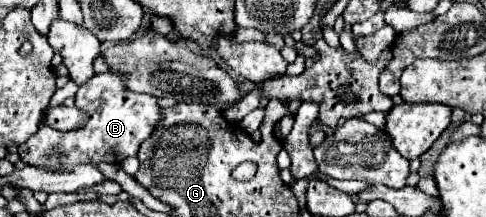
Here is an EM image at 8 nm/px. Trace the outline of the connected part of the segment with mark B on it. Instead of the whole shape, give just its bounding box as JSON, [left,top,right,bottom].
[18,71,162,169]

